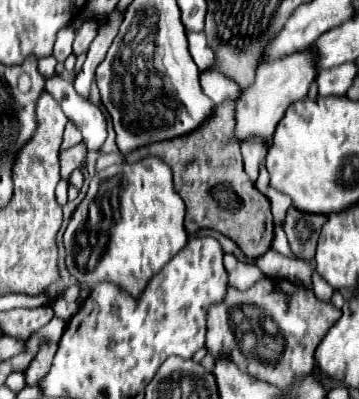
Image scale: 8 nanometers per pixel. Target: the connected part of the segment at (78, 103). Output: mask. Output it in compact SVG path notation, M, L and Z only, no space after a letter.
M59 76L49 78L45 82L45 90L55 100L59 100L67 118L73 120L79 126L87 150L95 150L95 152L101 150L101 146L107 138L107 118L105 118L105 114L95 104L81 98L75 92L71 82L61 80Z

